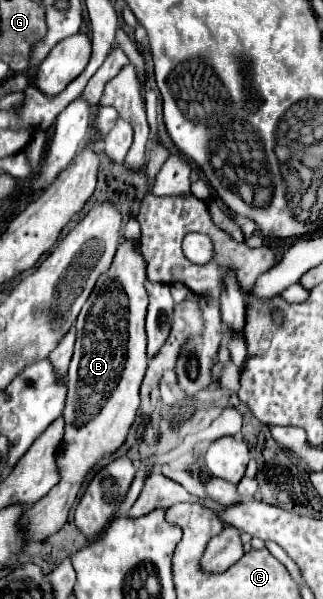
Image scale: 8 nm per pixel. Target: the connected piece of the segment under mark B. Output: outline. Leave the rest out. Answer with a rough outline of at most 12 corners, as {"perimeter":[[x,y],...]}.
{"perimeter":[[124,239],[76,319],[44,541],[124,445],[148,367],[146,259]]}

